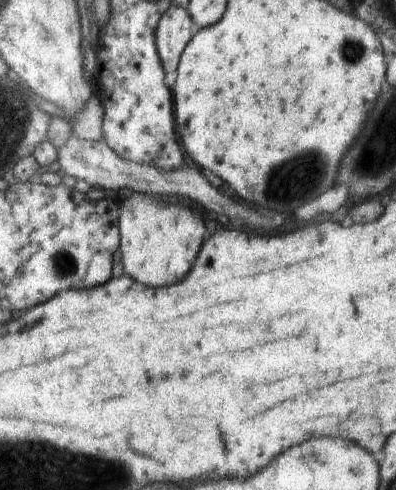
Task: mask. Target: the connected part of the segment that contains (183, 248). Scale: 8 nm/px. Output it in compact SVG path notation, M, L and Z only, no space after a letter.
M134 193L129 198L120 197L118 200L123 272L129 278L151 288L165 288L175 282L181 282L189 274L203 244L203 220L187 208L179 208L179 203L166 205L165 202L145 193Z

